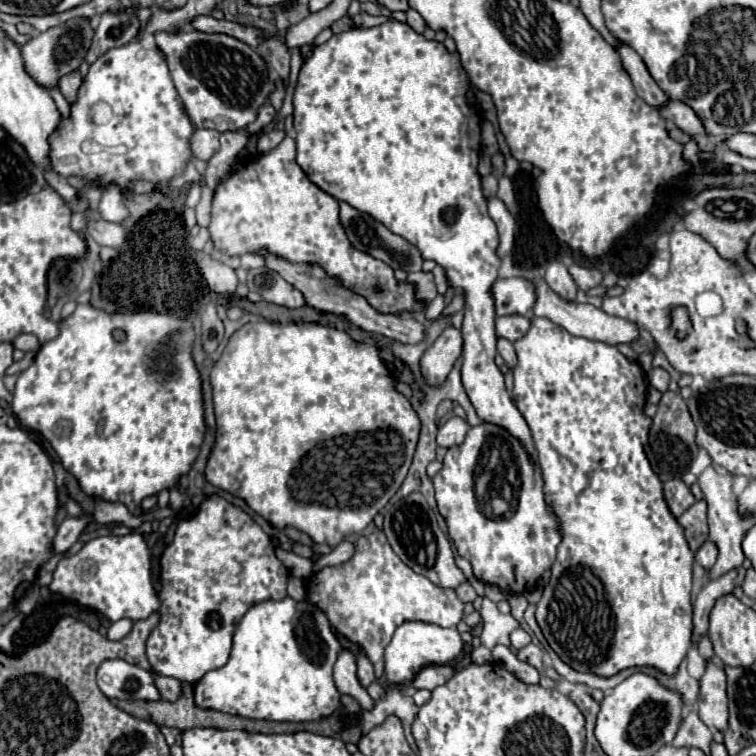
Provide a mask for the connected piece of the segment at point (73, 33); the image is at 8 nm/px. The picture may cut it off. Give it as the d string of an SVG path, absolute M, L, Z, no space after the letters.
M71 18L55 28L49 28L45 32L33 36L25 46L21 46L25 68L41 86L53 88L53 86L57 86L57 80L61 78L61 74L67 74L67 72L79 68L79 64L83 62L83 58L91 46L91 38L93 38L91 22L85 18Z

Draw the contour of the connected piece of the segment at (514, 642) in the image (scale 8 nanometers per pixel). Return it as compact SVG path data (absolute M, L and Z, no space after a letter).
M517 628L513 634L511 634L511 646L513 648L521 648L521 646L527 646L531 642L531 636L523 630L523 628Z

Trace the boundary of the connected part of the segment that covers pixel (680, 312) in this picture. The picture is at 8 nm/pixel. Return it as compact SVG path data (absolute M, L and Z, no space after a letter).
M675 306L671 310L669 318L671 318L671 328L675 330L677 338L685 338L691 332L691 320L689 320L689 314L687 314L685 306Z

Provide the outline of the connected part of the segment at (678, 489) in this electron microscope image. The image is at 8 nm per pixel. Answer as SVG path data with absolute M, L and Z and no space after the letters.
M675 478L675 480L665 482L663 490L665 490L665 500L669 504L669 510L675 516L681 516L691 504L695 504L695 498L693 498L689 486L685 488L685 482L681 478Z

